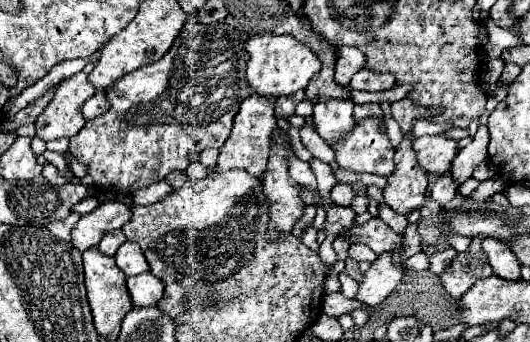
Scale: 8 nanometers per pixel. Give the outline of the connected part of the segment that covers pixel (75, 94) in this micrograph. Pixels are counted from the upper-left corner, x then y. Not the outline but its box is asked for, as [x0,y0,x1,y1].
[36,62,98,142]

